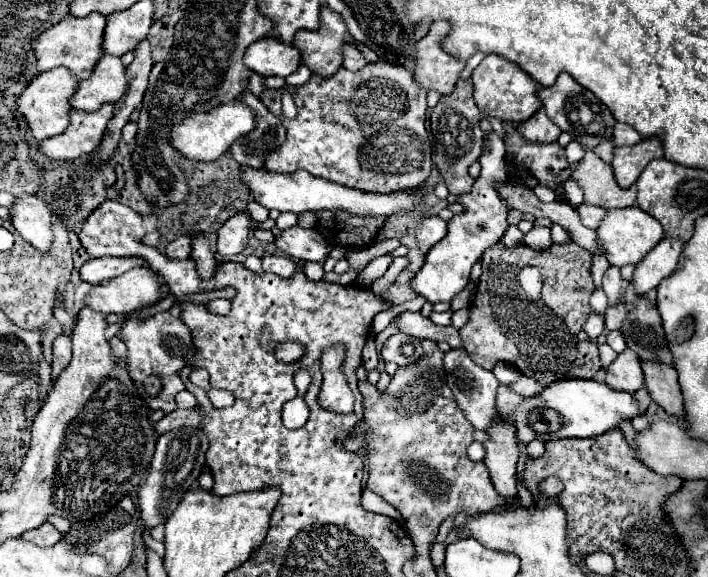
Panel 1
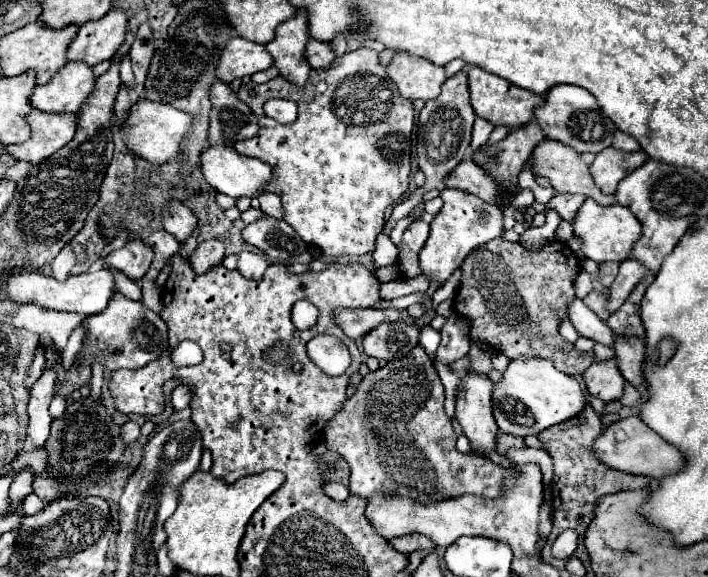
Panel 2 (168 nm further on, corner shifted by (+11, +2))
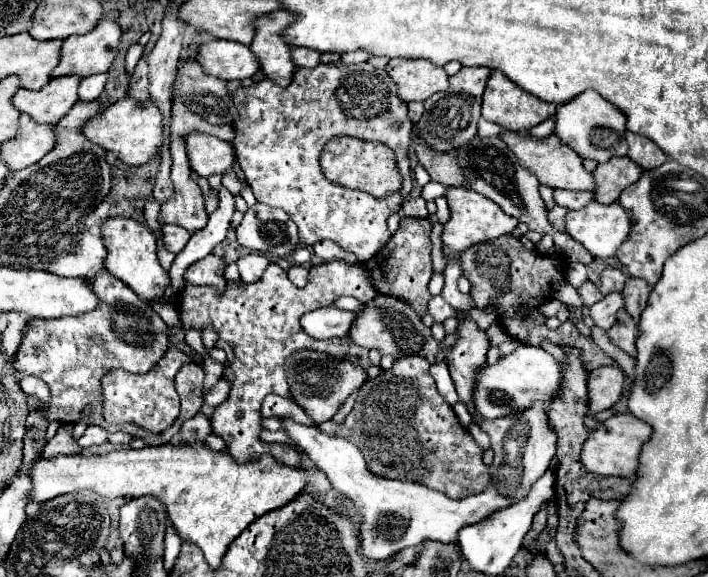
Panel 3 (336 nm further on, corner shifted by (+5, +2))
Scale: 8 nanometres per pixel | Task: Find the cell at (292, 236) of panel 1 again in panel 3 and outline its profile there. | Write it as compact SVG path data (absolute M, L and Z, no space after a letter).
M254 204L248 208L236 234L242 246L274 258L290 256L300 248L298 230L290 216L284 210L266 204Z

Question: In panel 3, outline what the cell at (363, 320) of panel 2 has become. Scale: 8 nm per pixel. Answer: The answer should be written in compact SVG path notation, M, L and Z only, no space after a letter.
M326 306L326 308L318 308L310 314L302 316L302 326L304 330L318 340L326 340L326 338L334 338L334 336L348 336L352 322L356 320L356 312L348 312L348 310L340 310L336 306Z

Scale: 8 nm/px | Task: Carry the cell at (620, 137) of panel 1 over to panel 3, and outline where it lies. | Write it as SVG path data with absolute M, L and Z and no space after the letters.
M626 130L626 142L628 142L628 156L640 164L644 170L658 168L662 162L666 162L666 154L648 138L638 136L630 130Z

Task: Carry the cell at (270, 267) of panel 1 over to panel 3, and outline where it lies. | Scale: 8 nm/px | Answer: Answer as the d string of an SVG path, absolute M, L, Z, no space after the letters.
M248 254L248 256L242 256L236 264L238 264L238 270L240 270L240 278L244 282L254 282L264 274L270 260L262 254Z

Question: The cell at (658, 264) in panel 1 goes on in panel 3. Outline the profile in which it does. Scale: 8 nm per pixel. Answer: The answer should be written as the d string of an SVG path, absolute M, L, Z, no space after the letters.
M612 292L604 296L604 300L590 306L590 316L594 318L596 326L600 326L602 330L610 330L612 324L616 322L616 312L620 308L624 308L624 296L622 292Z

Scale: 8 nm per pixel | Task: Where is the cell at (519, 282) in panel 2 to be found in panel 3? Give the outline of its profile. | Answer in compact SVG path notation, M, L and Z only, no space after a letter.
M504 234L496 240L482 242L478 246L472 246L466 254L460 256L462 272L470 280L470 296L478 308L488 308L494 306L498 310L498 322L502 328L522 344L530 346L540 346L542 342L552 342L556 346L566 346L566 348L576 348L580 350L580 360L586 368L586 372L614 364L614 360L598 348L590 338L584 338L578 328L570 322L564 322L556 330L550 330L546 326L546 316L540 312L540 304L552 296L556 286L568 284L564 276L564 260L558 256L542 256L536 254L536 250L526 250L524 244L512 236Z

